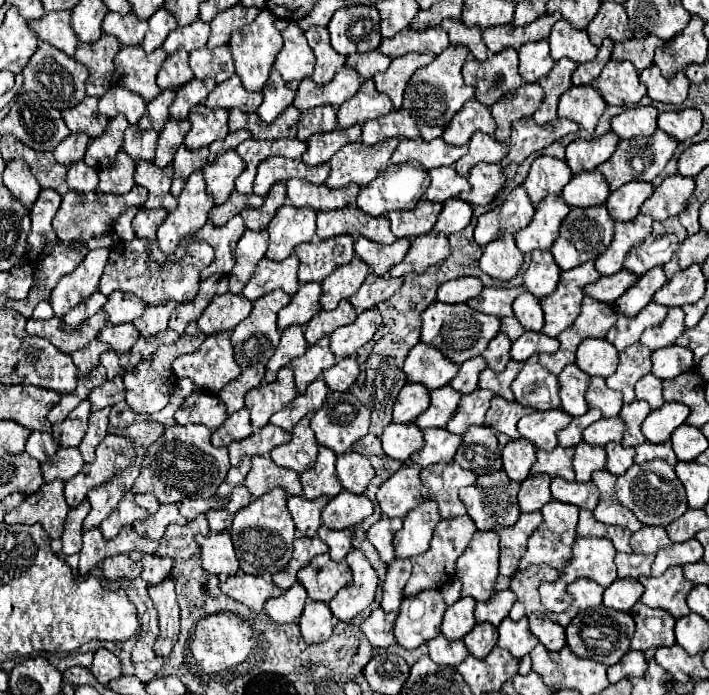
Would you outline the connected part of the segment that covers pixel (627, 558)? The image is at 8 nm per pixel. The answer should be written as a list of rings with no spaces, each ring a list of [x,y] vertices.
[[[618,553],[616,555],[616,567],[618,567],[618,577],[632,577],[638,579],[640,575],[648,577],[652,575],[652,563],[654,555],[638,555],[638,553]]]

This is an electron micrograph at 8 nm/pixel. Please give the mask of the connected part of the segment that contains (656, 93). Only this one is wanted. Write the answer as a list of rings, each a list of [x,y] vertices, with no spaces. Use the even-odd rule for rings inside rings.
[[[652,65],[640,73],[640,81],[648,87],[648,97],[652,97],[654,101],[680,105],[688,97],[690,81],[682,71],[676,73],[674,79],[664,79],[660,69],[656,65]]]

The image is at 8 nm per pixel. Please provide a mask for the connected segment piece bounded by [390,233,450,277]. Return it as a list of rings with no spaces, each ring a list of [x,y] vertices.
[[[428,233],[412,239],[412,245],[402,263],[390,269],[392,277],[402,277],[406,273],[424,273],[430,265],[444,261],[450,255],[448,237],[440,233]]]

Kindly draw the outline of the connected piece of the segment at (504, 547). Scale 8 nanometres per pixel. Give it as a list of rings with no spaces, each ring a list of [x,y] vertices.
[[[520,513],[520,519],[512,527],[494,529],[500,535],[500,575],[512,577],[518,571],[518,561],[526,553],[528,537],[540,527],[542,513]]]

